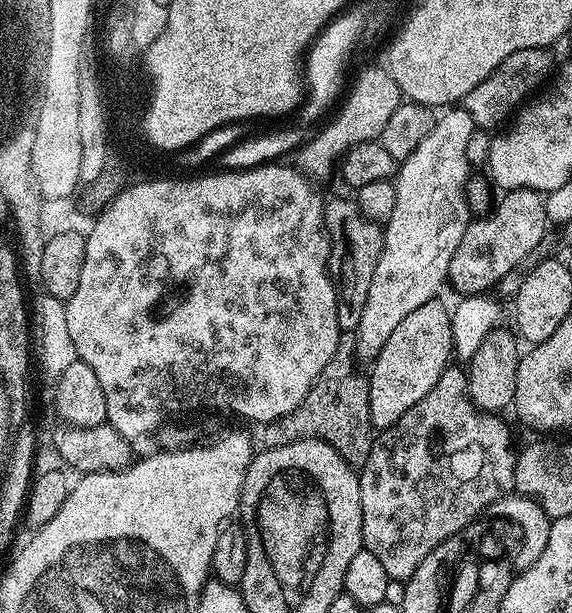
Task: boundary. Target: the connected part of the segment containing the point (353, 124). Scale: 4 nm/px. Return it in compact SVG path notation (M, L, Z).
M385 66L364 68L359 73L358 80L351 85L350 92L348 91L349 87L337 108L338 116L315 139L306 139L297 152L297 166L302 174L309 175L311 180L326 179L333 171L335 174L342 156L349 147L377 140L384 125L388 125L388 117L392 117L392 113L396 113L396 109L404 101L402 90L398 88Z

